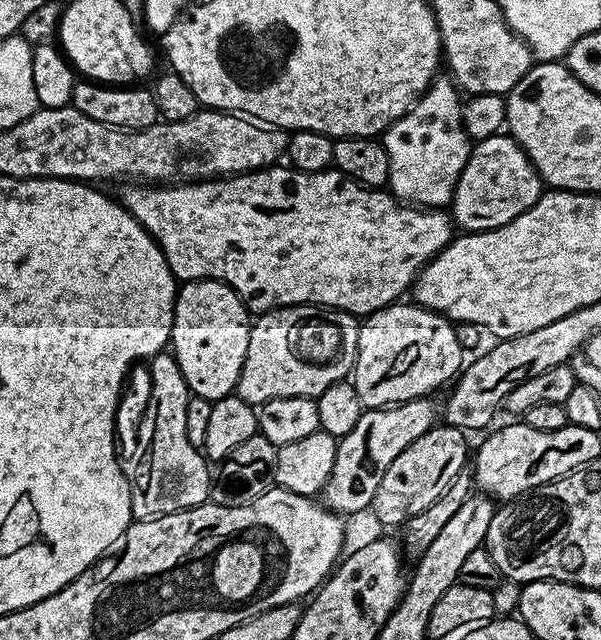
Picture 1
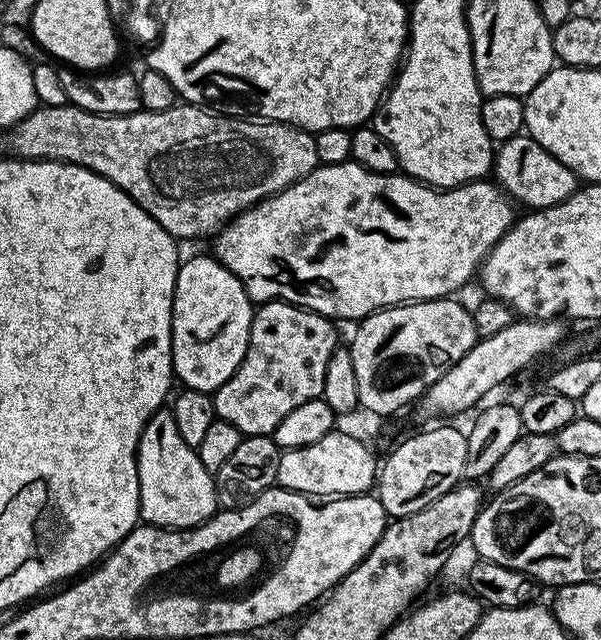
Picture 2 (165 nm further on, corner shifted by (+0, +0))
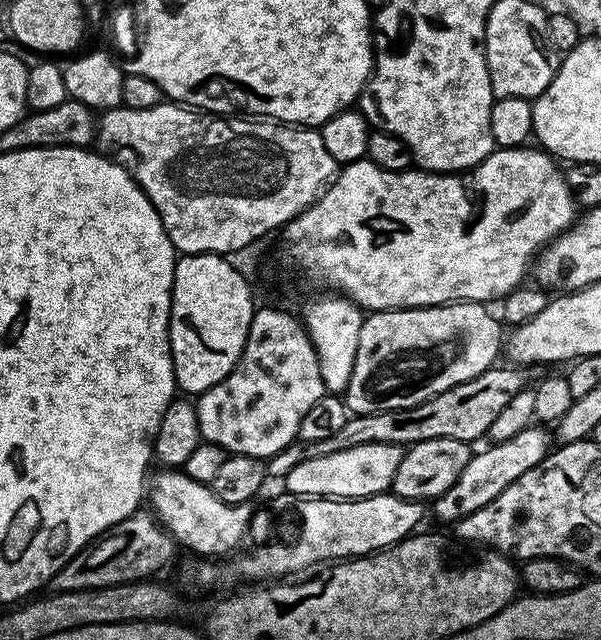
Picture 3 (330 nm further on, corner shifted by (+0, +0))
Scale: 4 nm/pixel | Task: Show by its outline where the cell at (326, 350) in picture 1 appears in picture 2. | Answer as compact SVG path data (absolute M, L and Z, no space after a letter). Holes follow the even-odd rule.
M285 300L261 303L252 313L250 338L238 370L212 396L217 417L230 422L230 426L240 431L241 437L271 436L278 422L282 422L290 410L302 406L302 402L323 397L326 366L338 346L335 327L337 325L329 317L300 308L297 304L288 304Z

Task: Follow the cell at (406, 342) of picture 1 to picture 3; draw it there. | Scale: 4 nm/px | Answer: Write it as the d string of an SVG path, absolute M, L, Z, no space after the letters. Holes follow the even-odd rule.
M453 302L450 304L437 304L434 308L393 308L391 312L374 312L365 319L362 334L358 338L358 358L354 358L354 374L350 374L350 386L346 393L346 403L349 413L370 414L382 410L398 410L399 408L413 408L462 382L470 382L478 374L497 363L496 355L502 352L502 324L487 312L485 305L480 302Z

